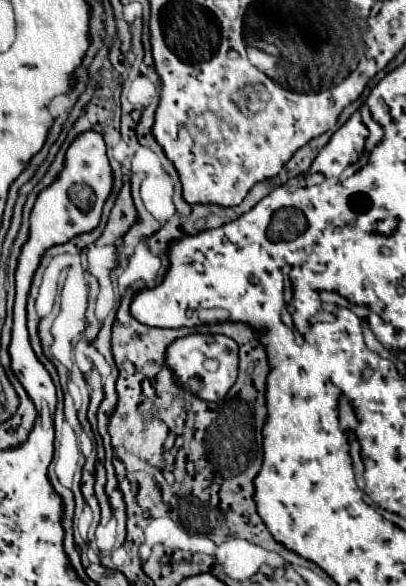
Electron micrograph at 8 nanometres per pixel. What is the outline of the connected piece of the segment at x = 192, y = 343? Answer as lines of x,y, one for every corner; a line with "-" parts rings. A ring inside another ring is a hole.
190,334
190,336
174,340
170,344
170,348
166,348
166,366
170,368
176,386
180,386
186,392
198,396
200,400
218,402
218,400
222,400
226,396
226,392
236,382
236,374
238,374
238,344
232,338
220,336
220,334
-
206,358
218,360
220,368
216,372
206,370
206,366
204,366

